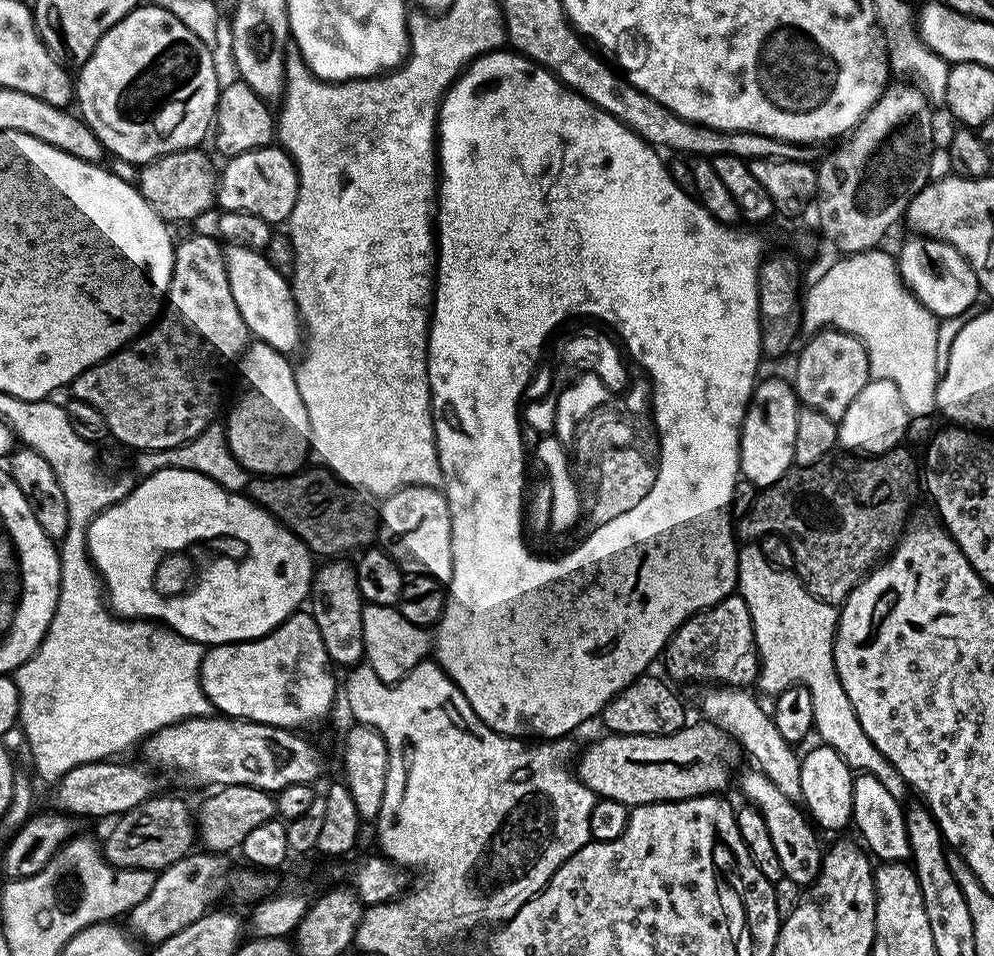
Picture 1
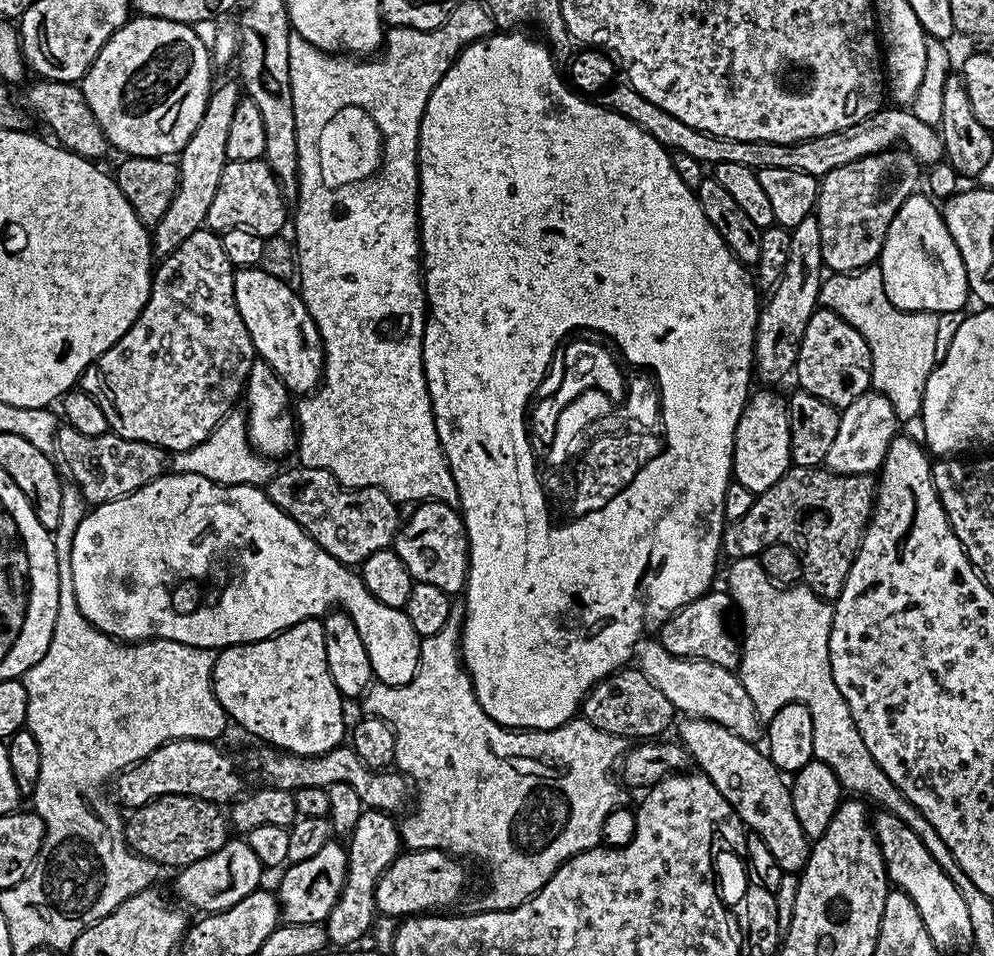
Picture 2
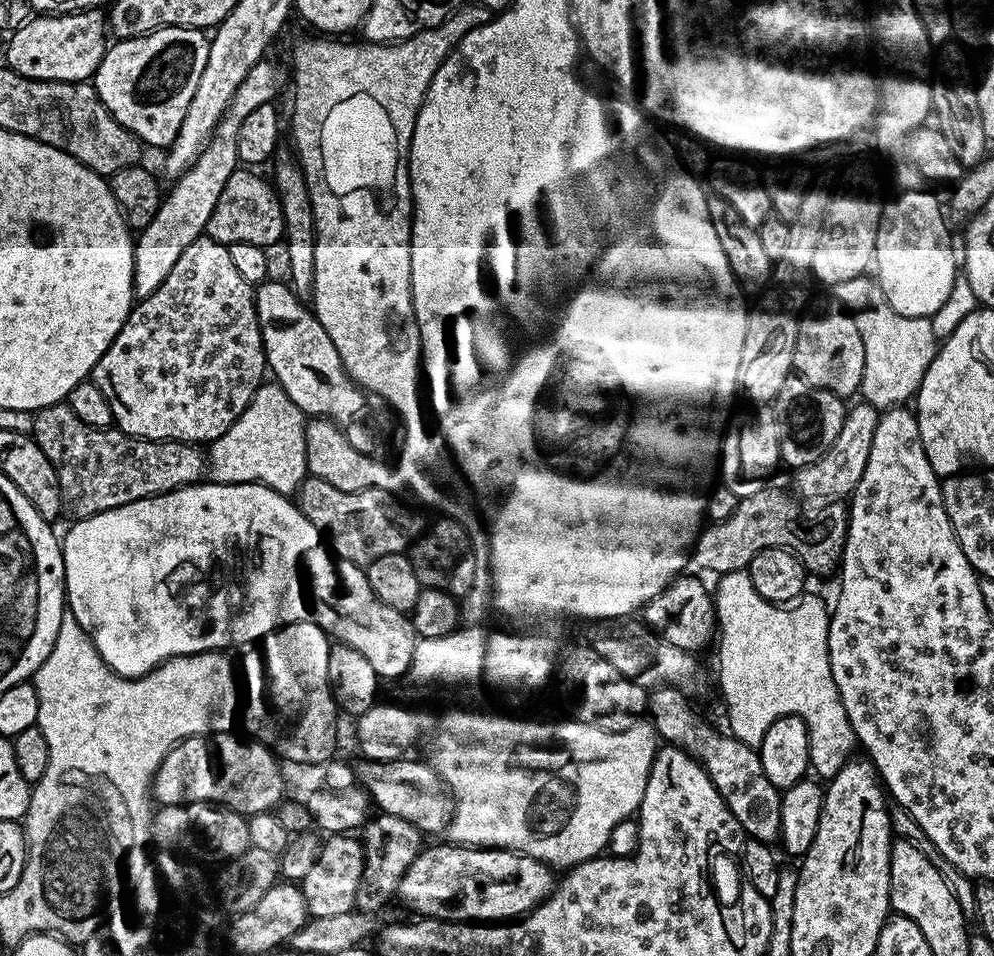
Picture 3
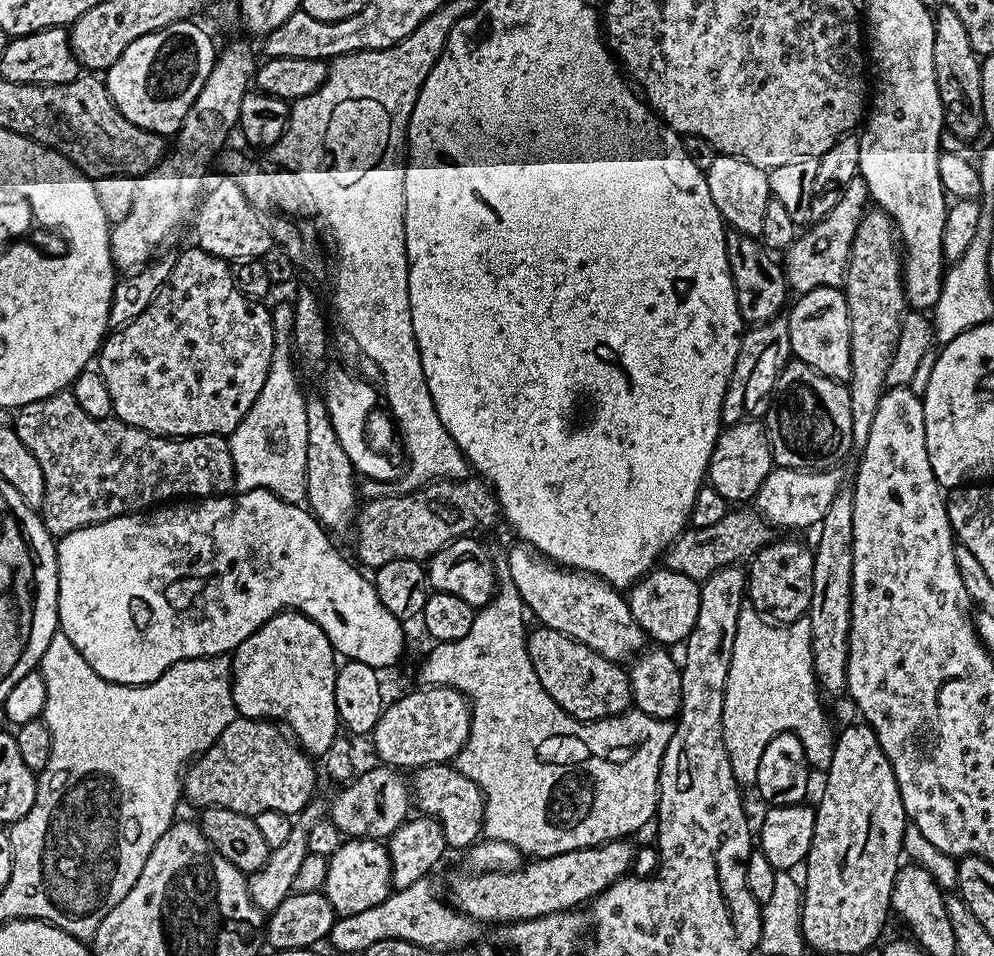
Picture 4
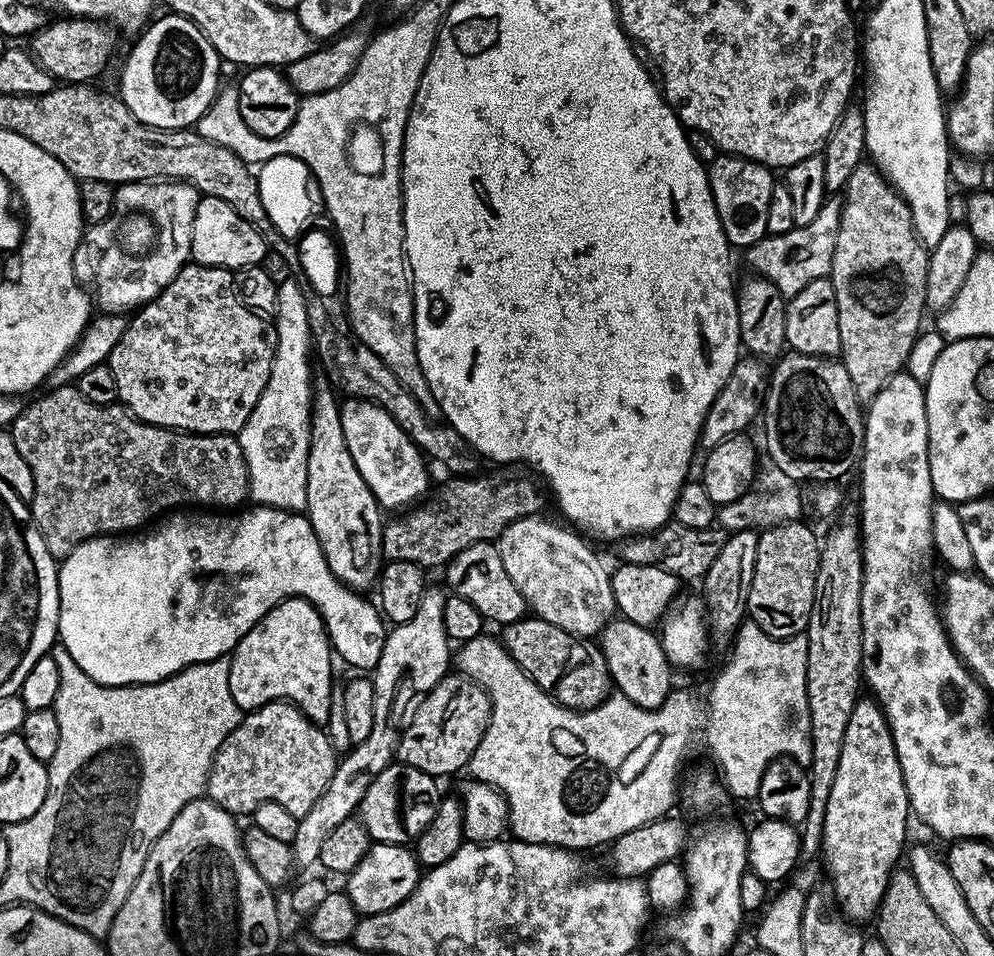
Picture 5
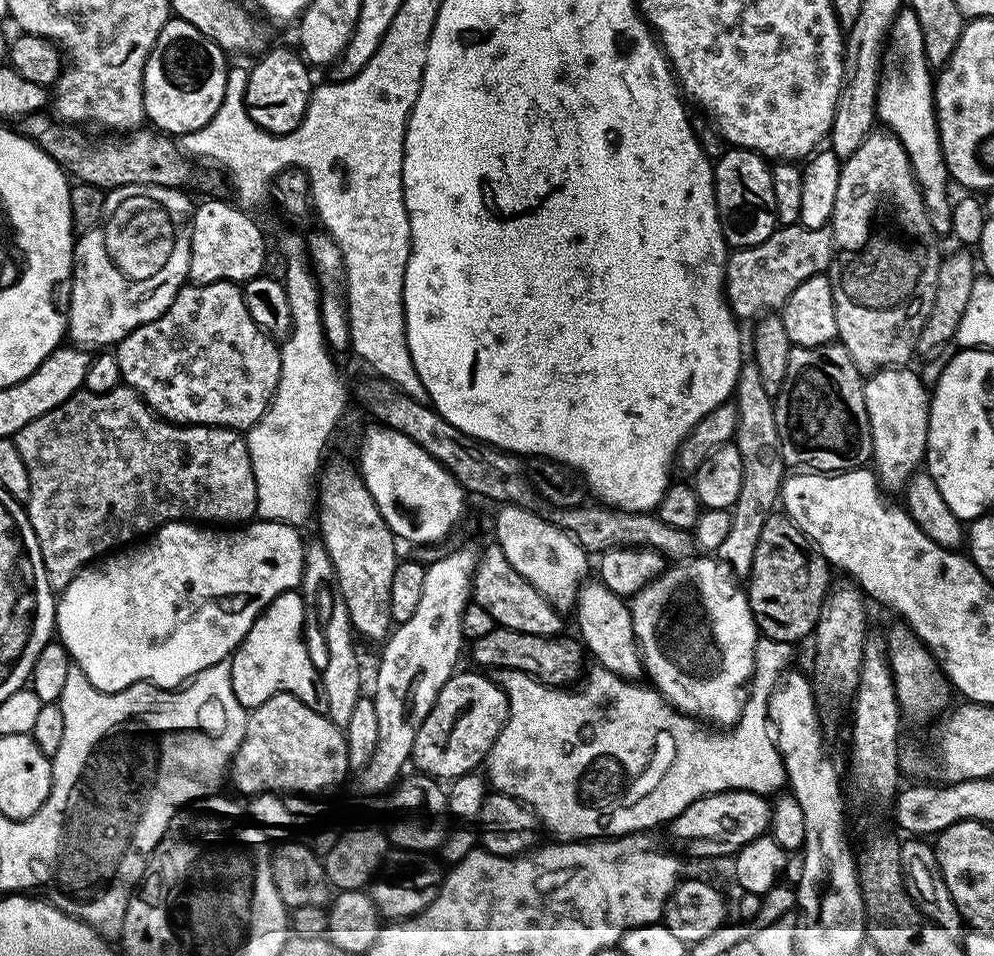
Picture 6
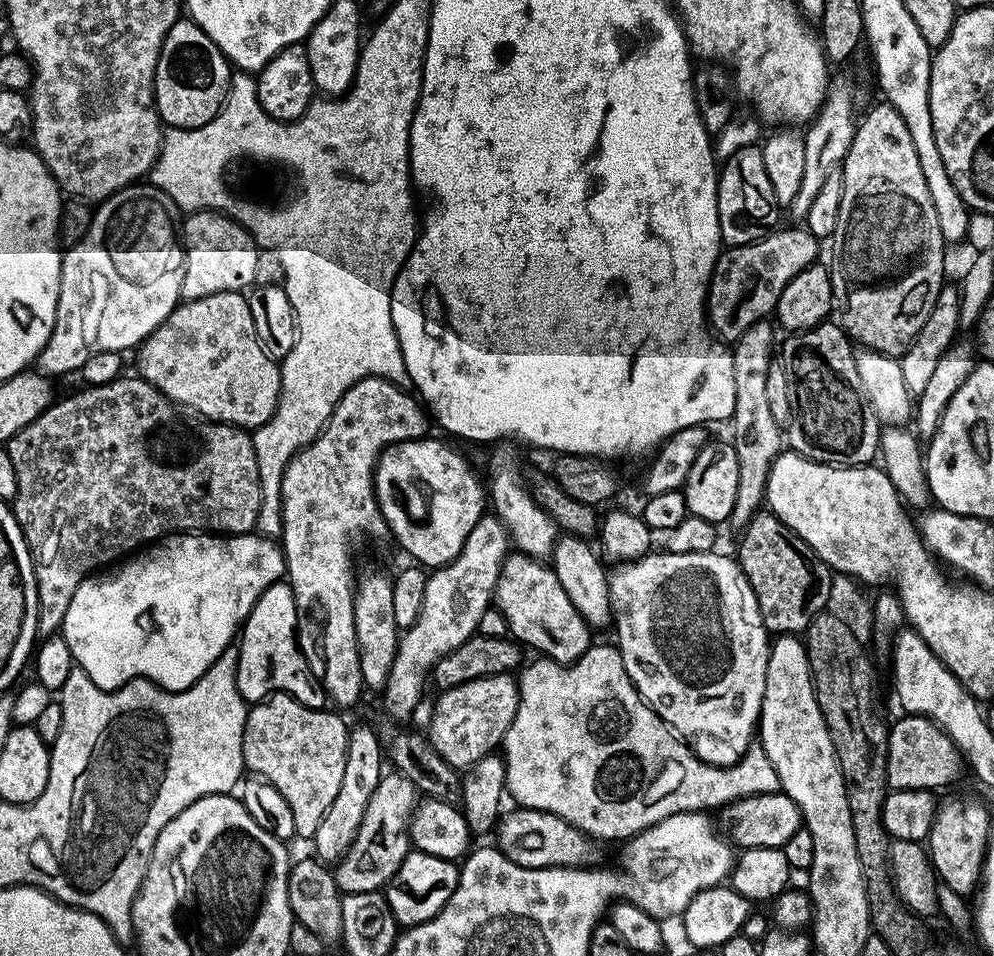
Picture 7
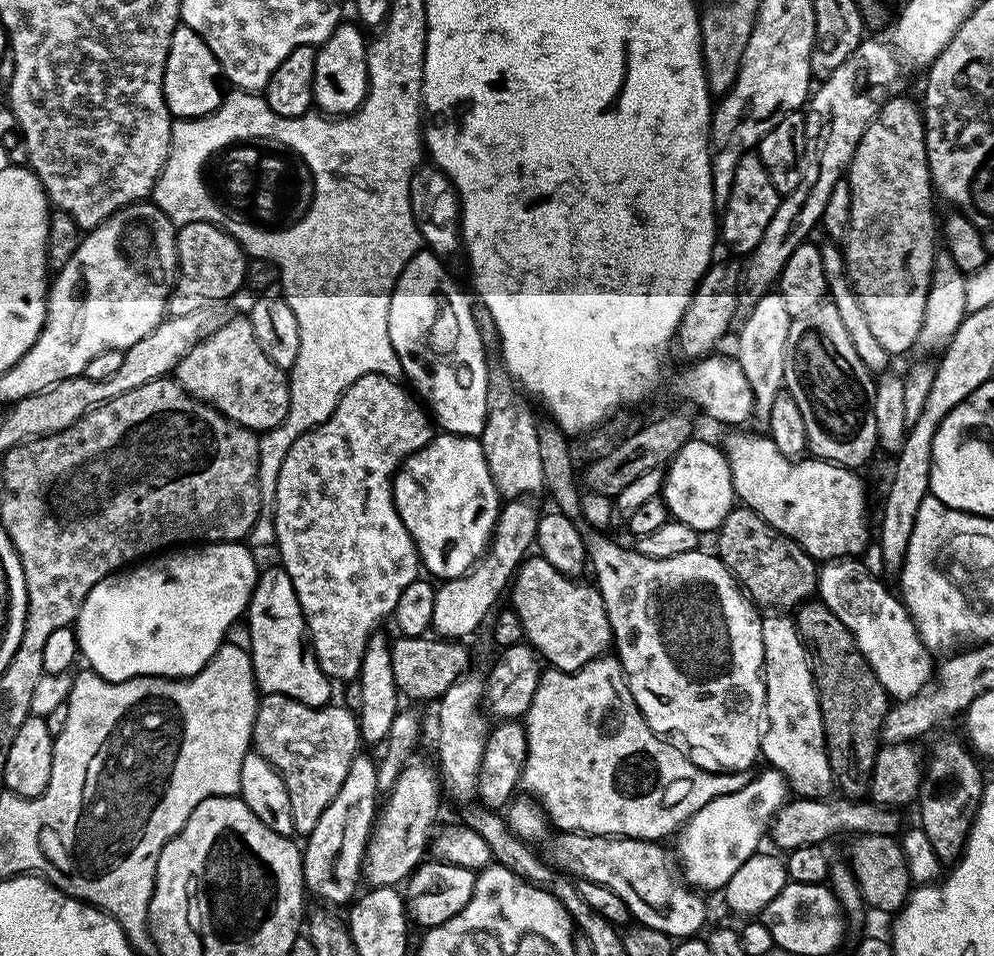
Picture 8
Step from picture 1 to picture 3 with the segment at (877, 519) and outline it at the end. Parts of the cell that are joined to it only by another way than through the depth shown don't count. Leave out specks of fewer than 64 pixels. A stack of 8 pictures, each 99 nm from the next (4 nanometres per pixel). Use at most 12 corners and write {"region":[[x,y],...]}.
{"region":[[766,486],[709,523],[691,563],[742,572],[789,548],[811,575],[833,575],[848,512],[811,520],[791,491]]}

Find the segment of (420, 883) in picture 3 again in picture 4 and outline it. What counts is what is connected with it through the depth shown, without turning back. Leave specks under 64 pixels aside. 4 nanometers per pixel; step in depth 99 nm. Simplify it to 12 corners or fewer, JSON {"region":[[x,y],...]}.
{"region":[[628,838],[453,878],[450,903],[507,926],[587,905],[629,875]]}

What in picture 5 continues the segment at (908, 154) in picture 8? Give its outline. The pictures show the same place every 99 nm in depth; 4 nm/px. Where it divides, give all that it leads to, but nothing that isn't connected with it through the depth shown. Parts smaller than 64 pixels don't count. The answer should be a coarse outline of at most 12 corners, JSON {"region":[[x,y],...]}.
{"region":[[880,169],[842,193],[839,359],[867,406],[926,317],[929,249]]}

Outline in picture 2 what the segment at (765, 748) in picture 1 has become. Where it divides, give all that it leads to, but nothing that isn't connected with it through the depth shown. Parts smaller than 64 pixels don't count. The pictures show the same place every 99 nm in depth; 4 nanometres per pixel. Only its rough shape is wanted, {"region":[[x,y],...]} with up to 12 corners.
{"region":[[639,647],[638,666],[679,713],[752,743],[762,721],[737,673]]}

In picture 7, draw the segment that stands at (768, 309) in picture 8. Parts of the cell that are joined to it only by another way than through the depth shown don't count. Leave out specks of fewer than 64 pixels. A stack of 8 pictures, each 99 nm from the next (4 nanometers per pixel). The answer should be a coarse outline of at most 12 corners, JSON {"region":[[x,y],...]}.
{"region":[[767,319],[732,348],[738,498],[747,524],[766,500],[782,426],[766,398],[778,348]]}

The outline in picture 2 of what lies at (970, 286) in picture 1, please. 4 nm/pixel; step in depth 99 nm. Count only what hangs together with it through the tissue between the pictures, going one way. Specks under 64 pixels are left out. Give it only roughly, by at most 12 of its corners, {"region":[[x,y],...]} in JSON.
{"region":[[927,195],[902,202],[878,261],[904,312],[970,300],[964,259]]}

